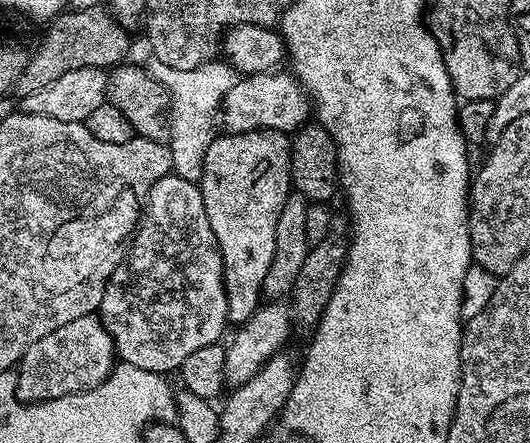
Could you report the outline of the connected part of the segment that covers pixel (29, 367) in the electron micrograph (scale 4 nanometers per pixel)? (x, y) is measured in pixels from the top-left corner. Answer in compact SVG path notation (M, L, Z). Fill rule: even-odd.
M98 315L65 322L65 326L57 326L53 334L45 334L45 338L33 342L33 346L25 350L17 365L19 398L24 402L34 402L84 392L100 384L116 363L115 344Z

